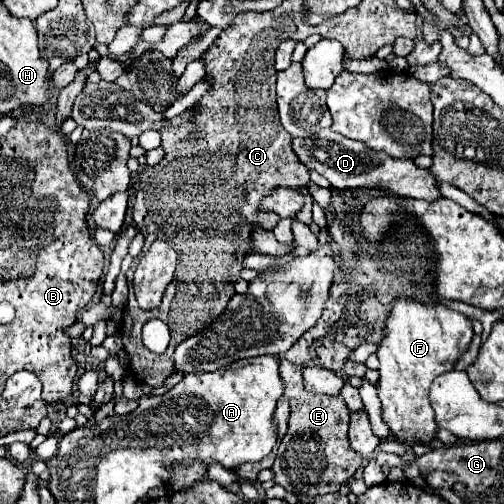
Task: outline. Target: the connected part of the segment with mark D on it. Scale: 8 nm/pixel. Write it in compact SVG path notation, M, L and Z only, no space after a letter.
M321 129L317 135L309 139L293 139L293 151L307 169L315 169L317 173L321 173L331 183L331 187L339 191L387 189L401 197L425 201L435 201L443 197L439 191L439 179L435 179L435 175L429 169L417 167L411 159L393 159L381 151L373 151L365 147L365 143L347 139L331 129Z

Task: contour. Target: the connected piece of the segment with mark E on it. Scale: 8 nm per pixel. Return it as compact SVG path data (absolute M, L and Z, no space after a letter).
M281 359L279 371L285 383L285 397L291 403L291 419L285 437L281 439L277 459L271 467L273 481L301 499L337 493L339 487L351 479L363 463L361 455L351 449L347 439L349 409L341 395L313 395L305 391L301 365Z

